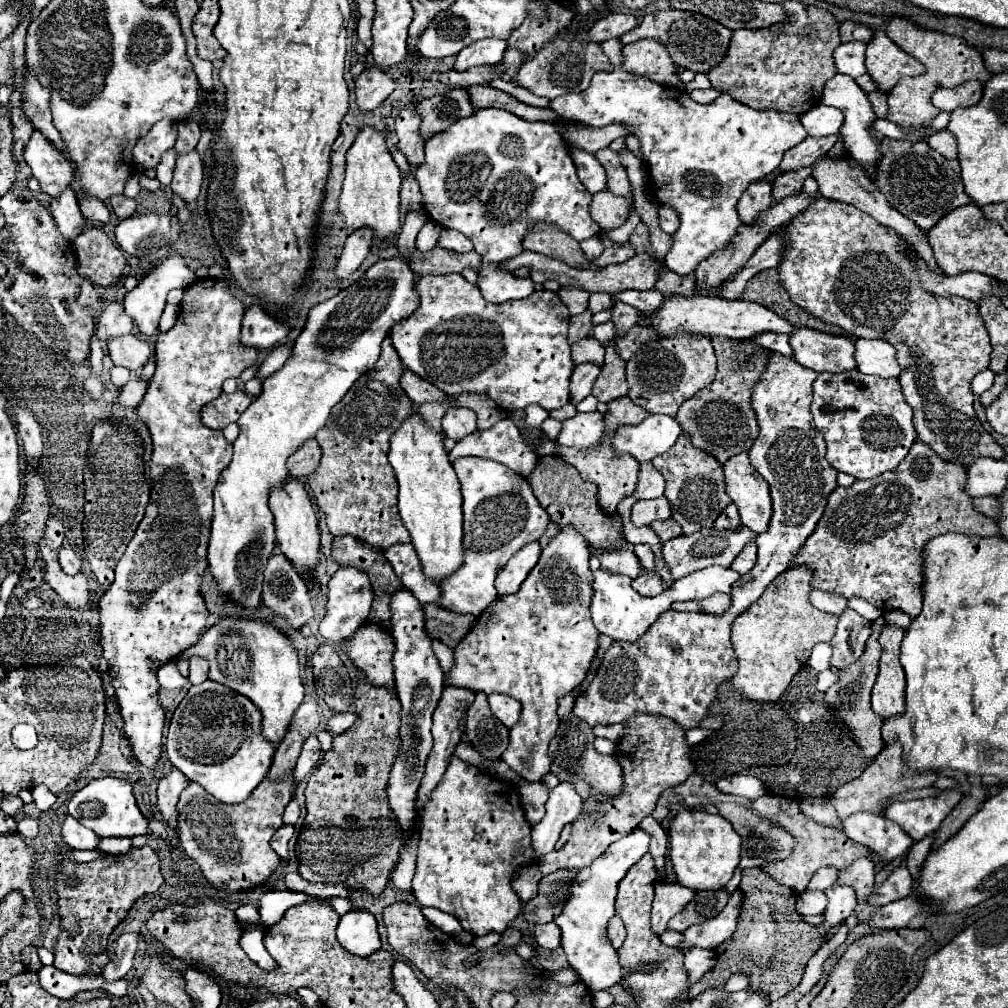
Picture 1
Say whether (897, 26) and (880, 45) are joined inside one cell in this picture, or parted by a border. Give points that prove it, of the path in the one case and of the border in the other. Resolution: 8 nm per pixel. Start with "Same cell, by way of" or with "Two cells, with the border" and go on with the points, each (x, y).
Two cells, with the border (884, 29), (886, 35), (898, 47), (901, 47), (908, 55), (912, 55), (919, 62)

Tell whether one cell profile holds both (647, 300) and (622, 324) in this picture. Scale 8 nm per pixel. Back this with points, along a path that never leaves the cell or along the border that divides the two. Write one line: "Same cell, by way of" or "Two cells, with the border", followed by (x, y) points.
Two cells, with the border (616, 301), (627, 303), (628, 305), (635, 307), (638, 311), (641, 311), (643, 314)

